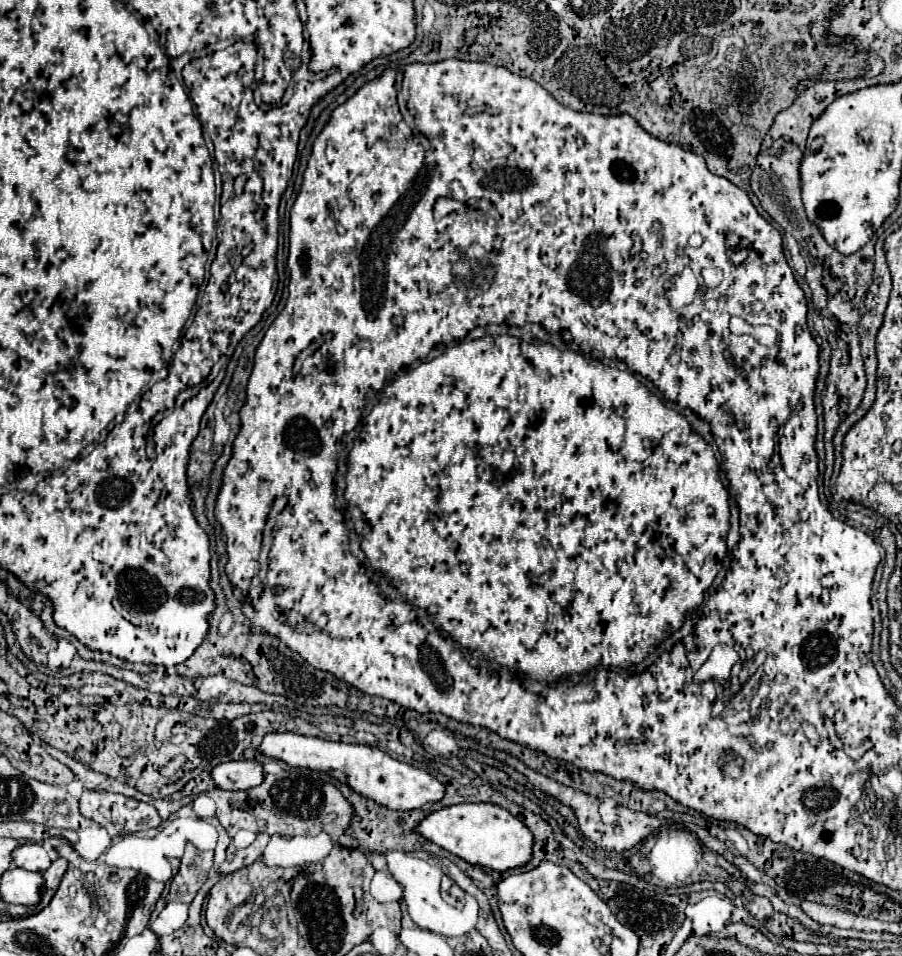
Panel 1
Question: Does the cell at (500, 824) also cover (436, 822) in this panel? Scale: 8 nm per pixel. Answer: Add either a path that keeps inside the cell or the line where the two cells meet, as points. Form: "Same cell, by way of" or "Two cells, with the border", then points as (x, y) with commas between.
Same cell, by way of (468, 831)

